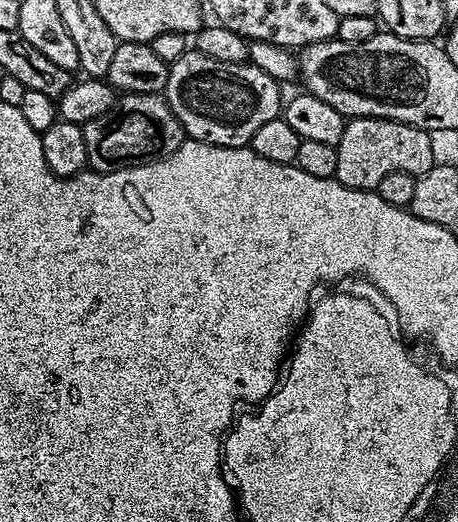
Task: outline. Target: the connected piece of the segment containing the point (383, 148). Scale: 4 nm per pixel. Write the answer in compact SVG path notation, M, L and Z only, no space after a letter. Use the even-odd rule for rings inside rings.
M371 116L350 119L337 143L339 166L335 179L345 188L376 190L387 174L406 172L414 178L433 168L430 133L394 120L374 120Z

